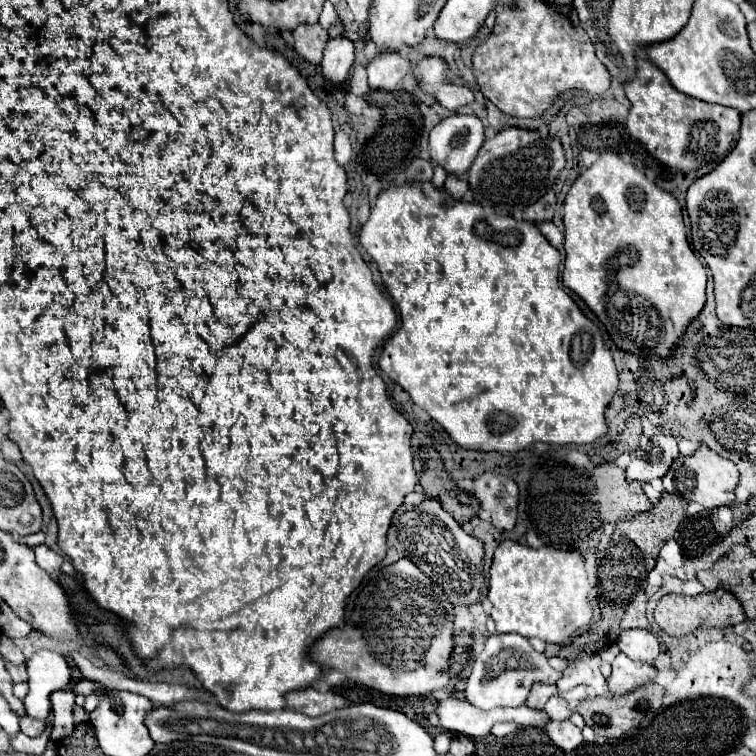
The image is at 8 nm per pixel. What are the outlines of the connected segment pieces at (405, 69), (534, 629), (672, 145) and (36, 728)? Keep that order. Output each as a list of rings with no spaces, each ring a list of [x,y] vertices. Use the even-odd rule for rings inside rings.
[[[385,53],[377,55],[367,65],[369,75],[369,87],[371,89],[383,89],[383,91],[395,91],[401,79],[411,71],[411,63],[407,57],[399,53]]]
[[[503,541],[495,549],[487,599],[493,605],[491,619],[497,625],[497,633],[519,633],[529,639],[539,637],[547,643],[563,643],[591,621],[589,591],[591,583],[583,557],[577,551],[531,549],[517,541]]]
[[[637,59],[637,75],[625,83],[631,101],[627,127],[651,157],[677,171],[697,171],[703,165],[717,165],[733,149],[739,137],[741,113],[731,107],[703,103],[673,89],[665,73],[649,61]]]
[[[23,717],[21,721],[19,721],[19,725],[21,725],[21,731],[25,733],[25,735],[29,735],[29,737],[39,737],[41,733],[43,733],[43,723],[39,723],[39,721],[35,721],[35,719],[29,719],[29,717]]]

